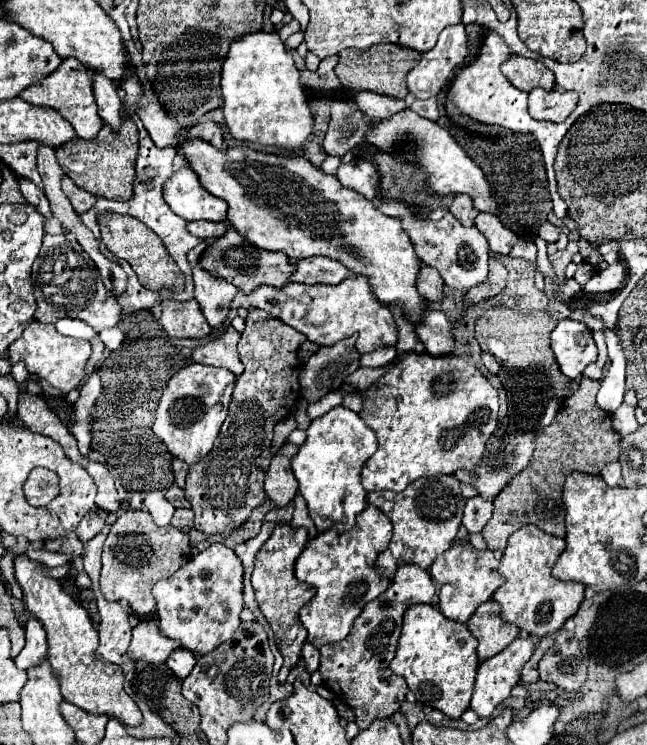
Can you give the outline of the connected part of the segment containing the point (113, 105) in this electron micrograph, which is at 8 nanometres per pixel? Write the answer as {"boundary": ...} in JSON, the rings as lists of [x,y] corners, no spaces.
{"boundary":[[[93,72],[93,82],[95,82],[95,98],[97,98],[97,106],[99,106],[99,116],[111,124],[113,130],[121,128],[121,96],[117,94],[117,86],[105,78],[103,74]]]}

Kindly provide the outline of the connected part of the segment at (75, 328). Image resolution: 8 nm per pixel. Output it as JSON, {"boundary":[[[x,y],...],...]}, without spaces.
{"boundary":[[[61,318],[55,322],[57,332],[61,332],[63,336],[71,336],[71,338],[81,338],[81,340],[91,340],[93,336],[97,336],[97,332],[87,326],[81,320],[73,320],[73,318]]]}

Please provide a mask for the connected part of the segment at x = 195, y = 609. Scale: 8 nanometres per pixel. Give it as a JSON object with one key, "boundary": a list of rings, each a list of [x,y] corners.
{"boundary":[[[211,544],[183,564],[173,576],[159,580],[153,586],[153,596],[157,598],[159,630],[169,638],[181,640],[183,648],[193,654],[207,654],[229,640],[241,624],[239,614],[245,606],[243,564],[231,548]]]}

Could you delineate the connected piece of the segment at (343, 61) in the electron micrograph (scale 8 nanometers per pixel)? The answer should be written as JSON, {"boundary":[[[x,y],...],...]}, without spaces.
{"boundary":[[[377,44],[367,52],[357,50],[343,50],[339,54],[339,64],[335,66],[335,74],[341,80],[341,86],[353,92],[371,90],[377,94],[385,94],[391,98],[405,98],[407,90],[407,72],[421,60],[419,52],[395,46],[395,44]]]}

